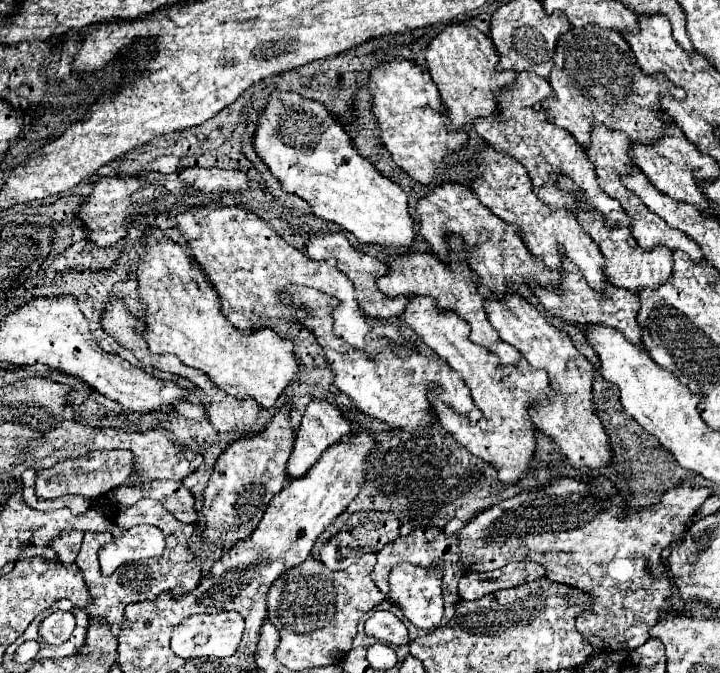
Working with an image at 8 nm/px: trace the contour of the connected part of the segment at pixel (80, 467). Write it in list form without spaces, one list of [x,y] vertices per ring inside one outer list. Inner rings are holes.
[[[110,450],[110,452],[94,452],[90,458],[78,460],[62,460],[54,468],[40,470],[36,478],[36,494],[42,498],[62,498],[66,494],[80,494],[88,500],[108,494],[110,490],[128,484],[134,480],[132,476],[132,454],[128,450]]]

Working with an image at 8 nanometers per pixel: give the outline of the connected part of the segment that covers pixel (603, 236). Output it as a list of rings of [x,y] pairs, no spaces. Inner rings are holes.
[[[576,214],[578,222],[582,222],[582,228],[586,230],[586,234],[590,234],[590,238],[598,244],[598,248],[602,250],[604,258],[606,258],[606,276],[610,282],[614,282],[614,286],[626,288],[630,292],[638,292],[644,288],[652,288],[656,290],[658,286],[666,284],[672,278],[672,266],[674,266],[674,258],[672,252],[656,246],[654,250],[646,252],[638,246],[638,242],[634,240],[629,228],[624,226],[615,226],[608,228],[602,226],[602,222],[598,222],[598,218],[594,218],[594,214]]]

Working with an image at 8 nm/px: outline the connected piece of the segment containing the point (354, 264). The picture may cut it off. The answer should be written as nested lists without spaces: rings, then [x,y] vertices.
[[[332,234],[332,236],[324,236],[324,238],[312,238],[308,244],[306,244],[306,254],[310,259],[323,261],[329,257],[334,257],[338,262],[338,270],[346,272],[348,278],[354,282],[354,288],[356,288],[356,302],[360,304],[362,312],[368,316],[368,318],[378,318],[378,320],[390,320],[390,318],[398,318],[402,314],[402,310],[406,308],[408,304],[408,298],[400,296],[400,298],[388,298],[384,296],[378,286],[376,286],[376,280],[380,276],[386,276],[390,274],[388,266],[382,264],[380,260],[368,256],[368,254],[360,254],[358,250],[354,250],[348,242],[348,238],[340,236],[340,234]]]

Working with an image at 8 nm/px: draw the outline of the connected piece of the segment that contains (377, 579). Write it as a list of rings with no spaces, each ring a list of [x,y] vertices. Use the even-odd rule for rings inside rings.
[[[436,528],[414,530],[408,536],[390,542],[390,546],[378,552],[378,562],[372,570],[374,584],[382,594],[388,594],[390,592],[388,576],[390,576],[392,564],[412,562],[412,564],[430,566],[444,560],[448,548],[456,548],[456,544],[458,544],[456,536],[444,536]]]

